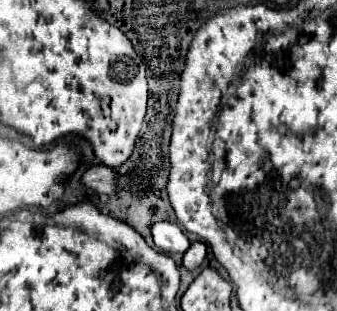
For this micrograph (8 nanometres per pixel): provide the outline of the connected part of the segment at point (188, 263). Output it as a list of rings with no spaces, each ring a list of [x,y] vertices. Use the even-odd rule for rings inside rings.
[[[203,241],[191,243],[191,247],[183,253],[183,267],[189,271],[199,269],[205,261],[205,255],[207,255],[207,245]]]

